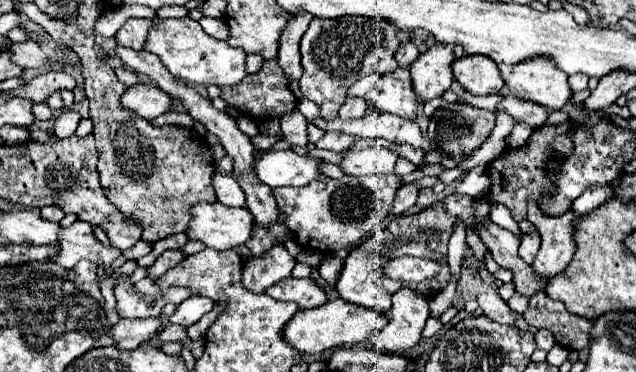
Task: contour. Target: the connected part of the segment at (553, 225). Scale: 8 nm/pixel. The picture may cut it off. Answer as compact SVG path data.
M534 203L528 205L528 221L534 223L542 235L540 251L532 263L536 277L542 275L542 279L550 279L564 271L564 267L572 261L572 255L576 251L572 239L574 219L578 219L574 211L566 211L560 217L544 217L542 213L538 213Z

